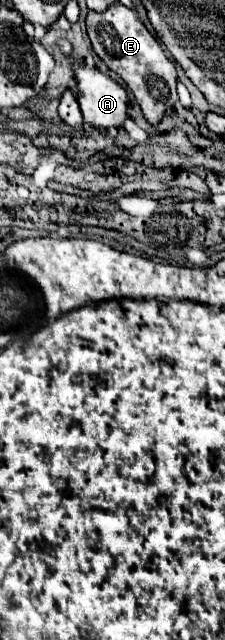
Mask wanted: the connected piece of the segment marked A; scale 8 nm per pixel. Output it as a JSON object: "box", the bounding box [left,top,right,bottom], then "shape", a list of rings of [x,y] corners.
{"box":[76,65,128,129],"shape":[[[76,65],[78,81],[78,103],[84,121],[96,129],[122,129],[128,119],[128,93],[114,79],[88,69],[88,65]]]}

